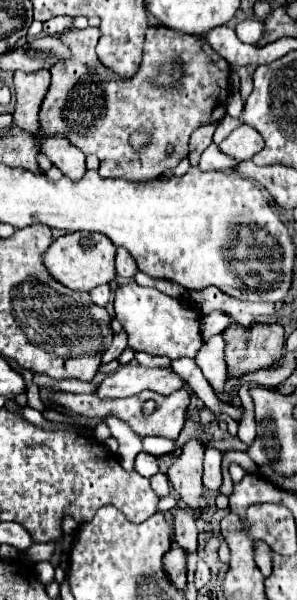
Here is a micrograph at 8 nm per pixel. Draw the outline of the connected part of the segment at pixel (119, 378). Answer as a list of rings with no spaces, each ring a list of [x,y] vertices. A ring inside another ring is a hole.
[[[126,364],[118,372],[104,378],[96,396],[100,398],[128,398],[136,396],[142,390],[152,390],[158,394],[172,394],[184,386],[170,366],[168,368],[146,368],[140,364]]]

